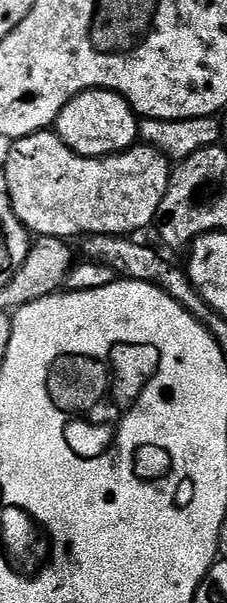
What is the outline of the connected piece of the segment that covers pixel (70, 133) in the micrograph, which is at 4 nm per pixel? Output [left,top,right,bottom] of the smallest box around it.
[56,88,139,158]

